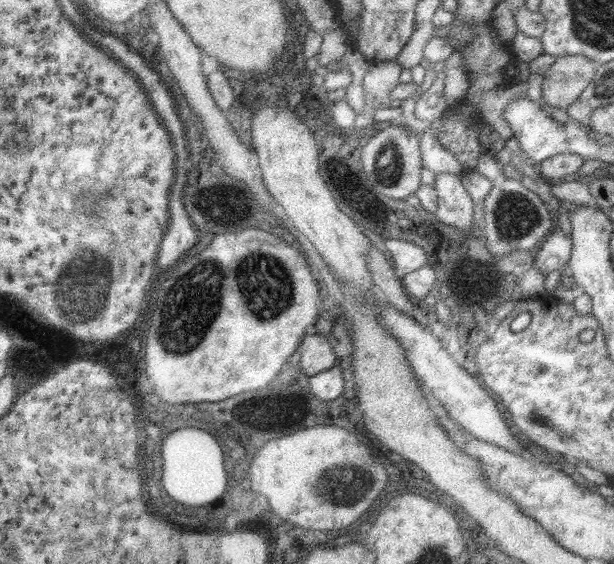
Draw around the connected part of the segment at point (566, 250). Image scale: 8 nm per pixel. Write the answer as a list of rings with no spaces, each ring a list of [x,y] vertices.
[[[559,227],[547,235],[546,241],[534,259],[533,266],[543,273],[559,270],[565,263],[569,263],[572,254],[572,240]]]

